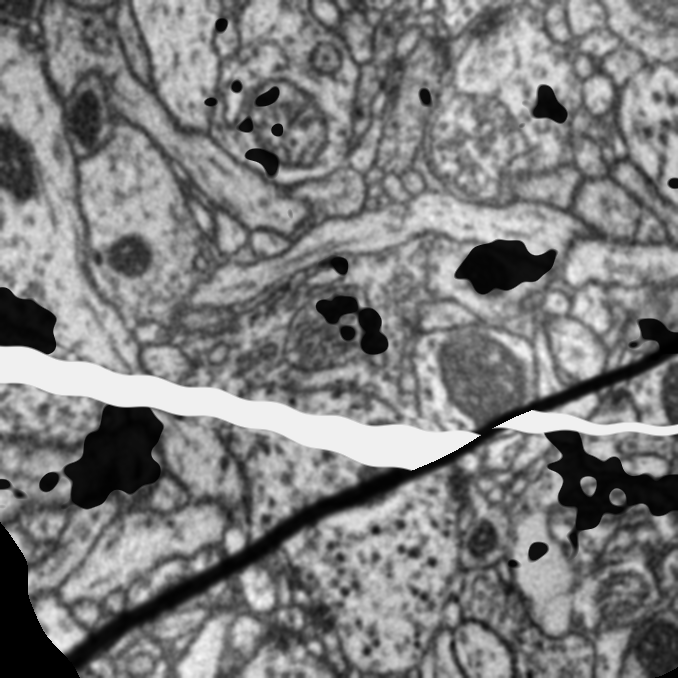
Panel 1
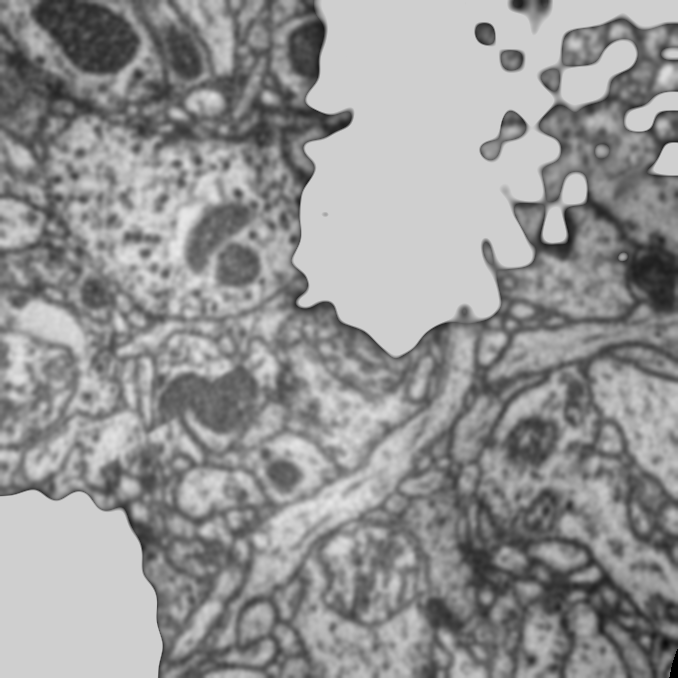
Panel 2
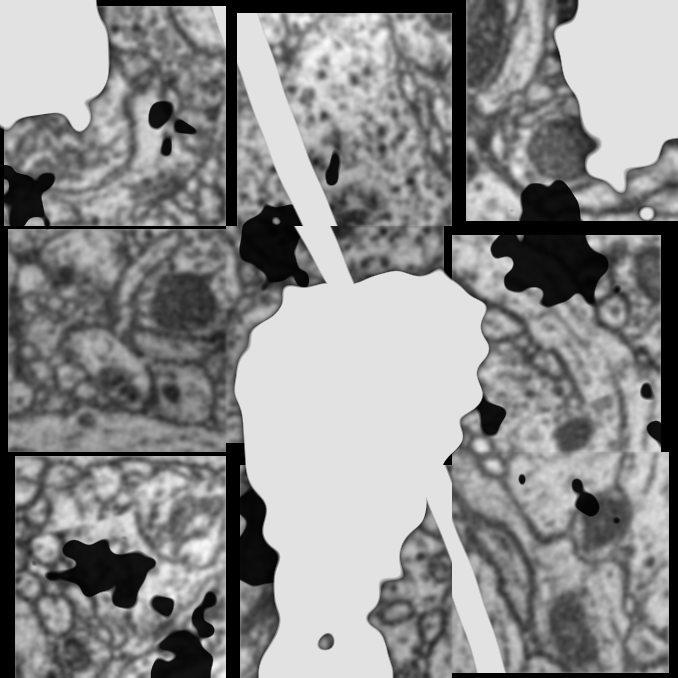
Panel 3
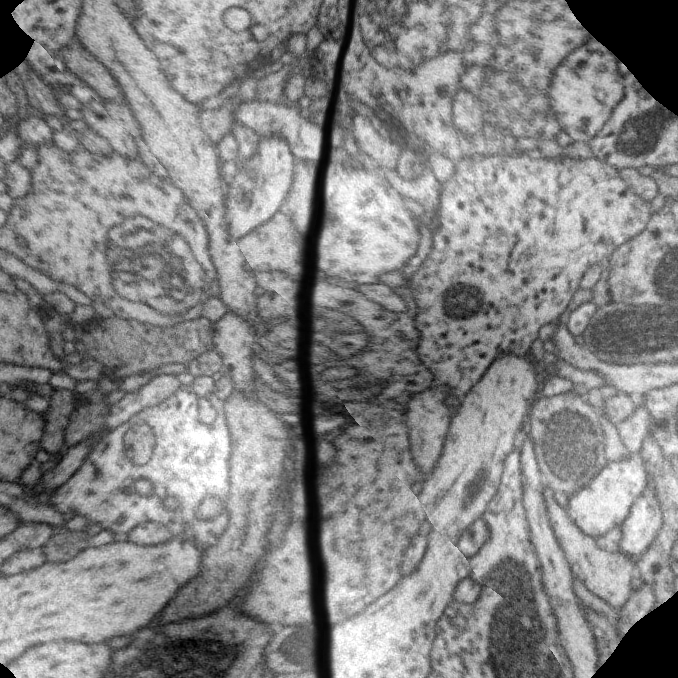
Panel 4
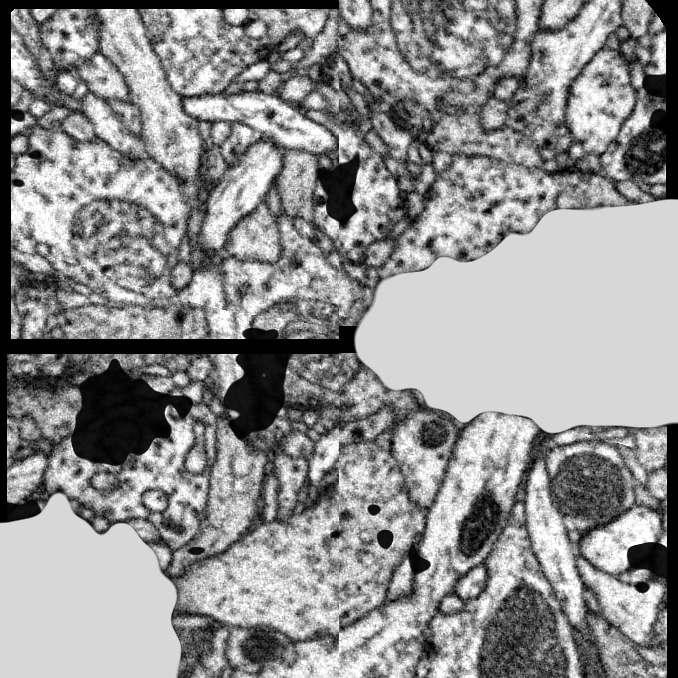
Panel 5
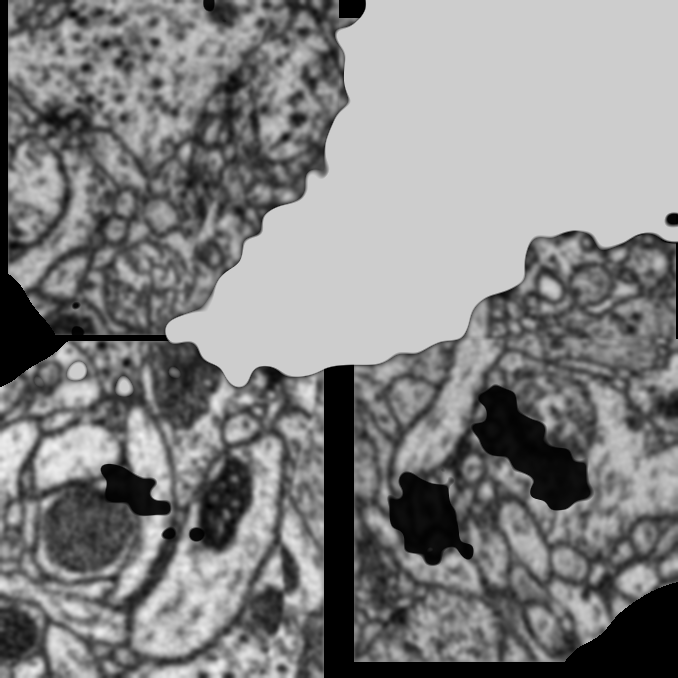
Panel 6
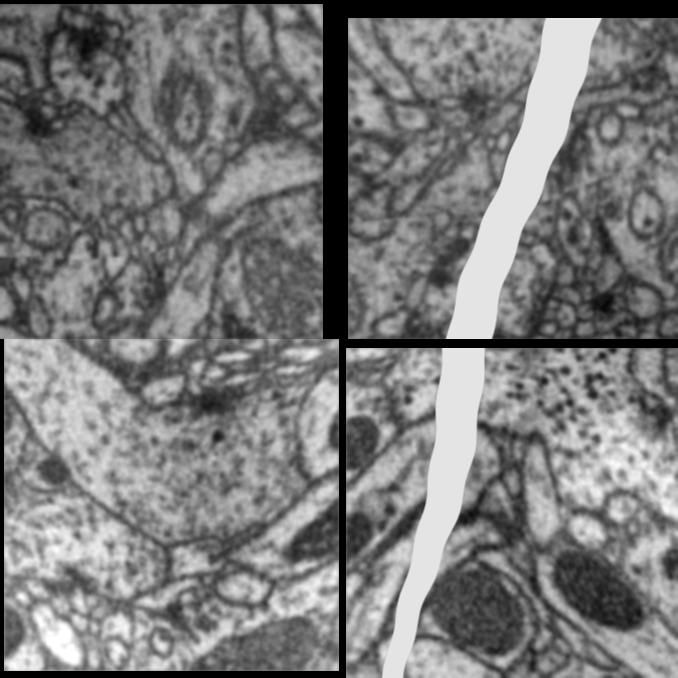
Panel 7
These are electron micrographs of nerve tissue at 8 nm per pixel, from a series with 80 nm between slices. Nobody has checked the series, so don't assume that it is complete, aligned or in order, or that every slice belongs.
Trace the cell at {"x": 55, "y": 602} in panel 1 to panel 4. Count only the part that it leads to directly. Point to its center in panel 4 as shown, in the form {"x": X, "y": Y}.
{"x": 644, "y": 521}

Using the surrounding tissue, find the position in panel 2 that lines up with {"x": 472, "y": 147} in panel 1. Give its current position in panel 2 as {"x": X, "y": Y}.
{"x": 369, "y": 570}

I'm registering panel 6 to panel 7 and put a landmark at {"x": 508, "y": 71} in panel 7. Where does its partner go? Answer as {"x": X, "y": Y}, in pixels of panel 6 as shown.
{"x": 382, "y": 654}

